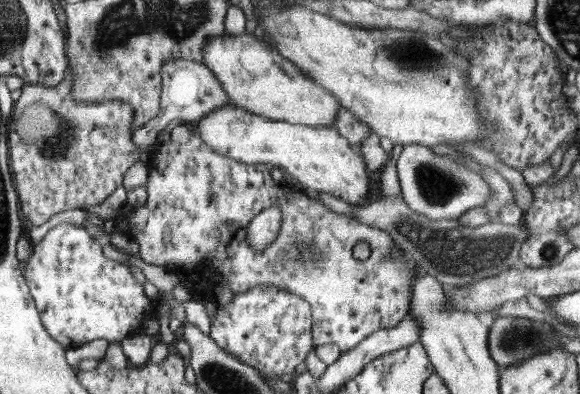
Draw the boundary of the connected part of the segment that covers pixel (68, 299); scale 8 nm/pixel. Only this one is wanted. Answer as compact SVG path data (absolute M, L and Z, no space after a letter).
M60 223L51 231L48 231L43 236L43 239L33 247L33 253L23 267L23 273L25 274L26 281L30 284L30 293L34 297L34 302L37 303L38 309L42 310L42 325L46 327L46 331L50 334L51 338L57 342L61 342L63 345L66 345L67 349L90 343L96 339L104 339L110 344L113 342L121 342L132 336L139 336L141 335L141 325L145 323L145 320L155 318L151 317L151 315L153 315L153 311L151 311L151 299L145 295L143 287L141 287L141 285L137 283L137 279L131 275L129 267L125 267L125 265L117 263L117 261L111 261L111 259L103 257L103 253L101 253L101 245L95 241L95 237L93 237L93 235L89 235L89 233L85 231L85 228L79 225Z

